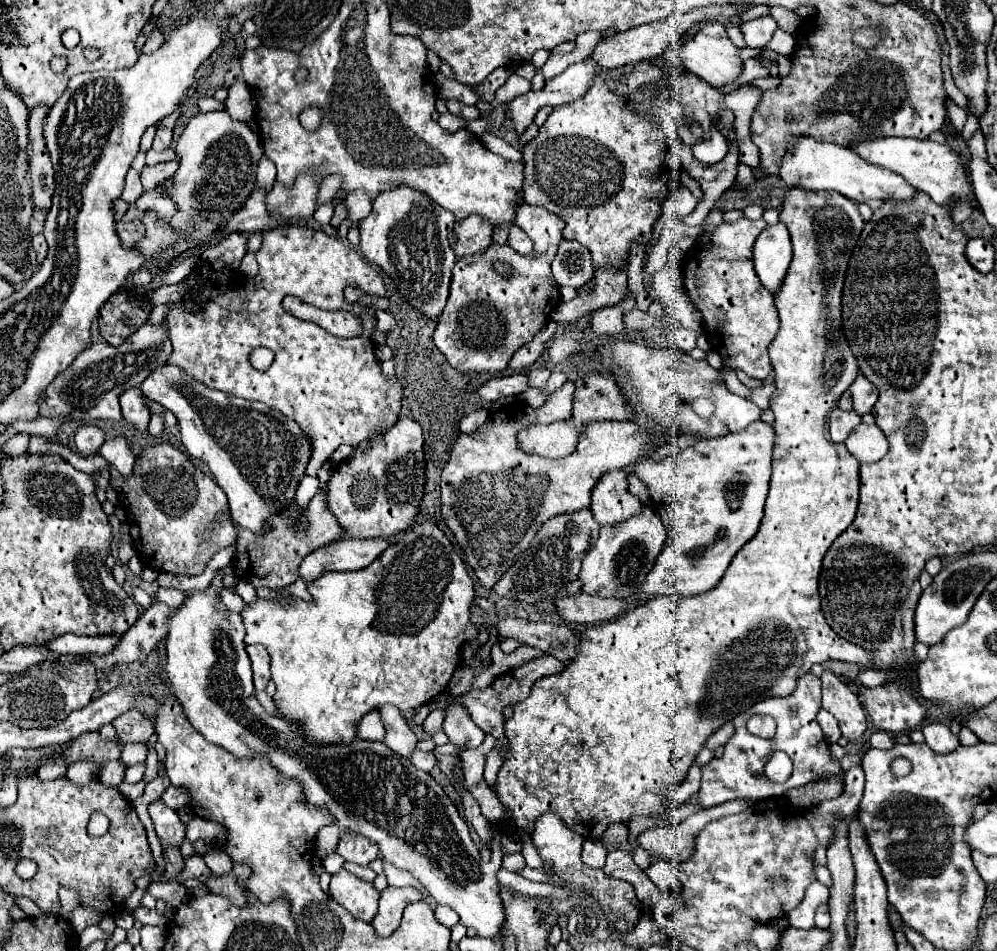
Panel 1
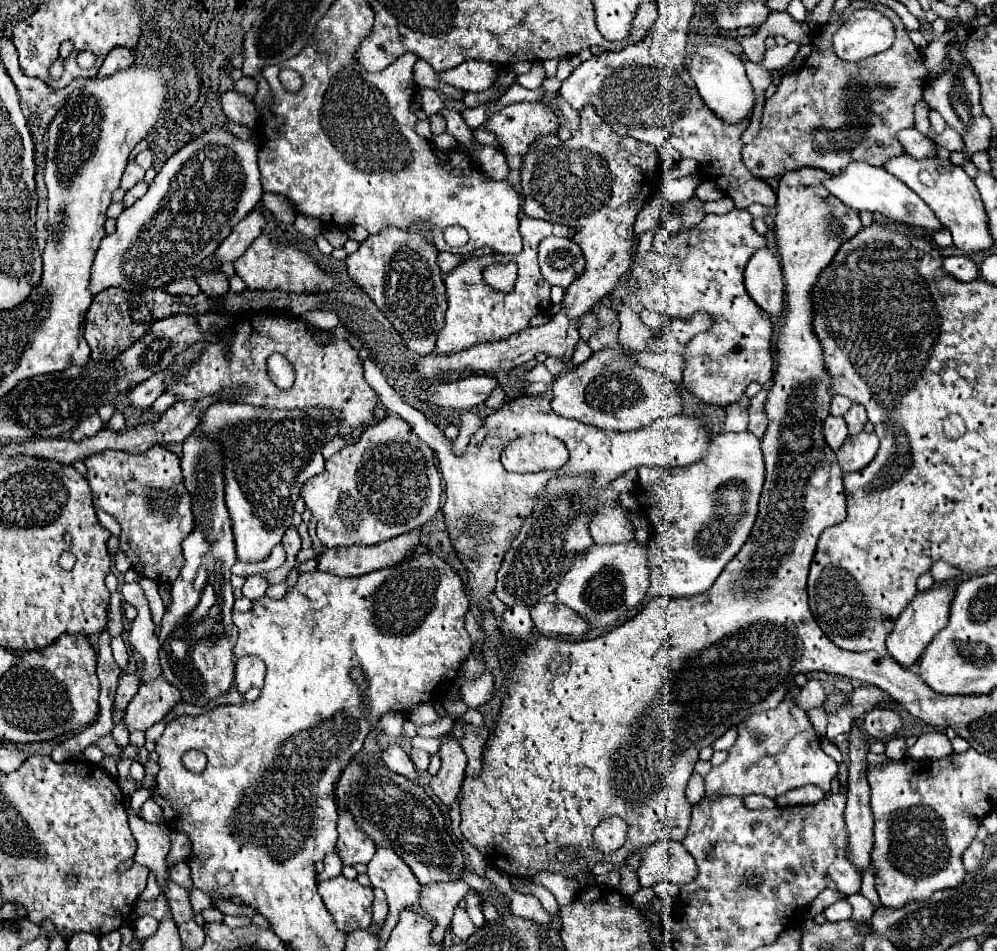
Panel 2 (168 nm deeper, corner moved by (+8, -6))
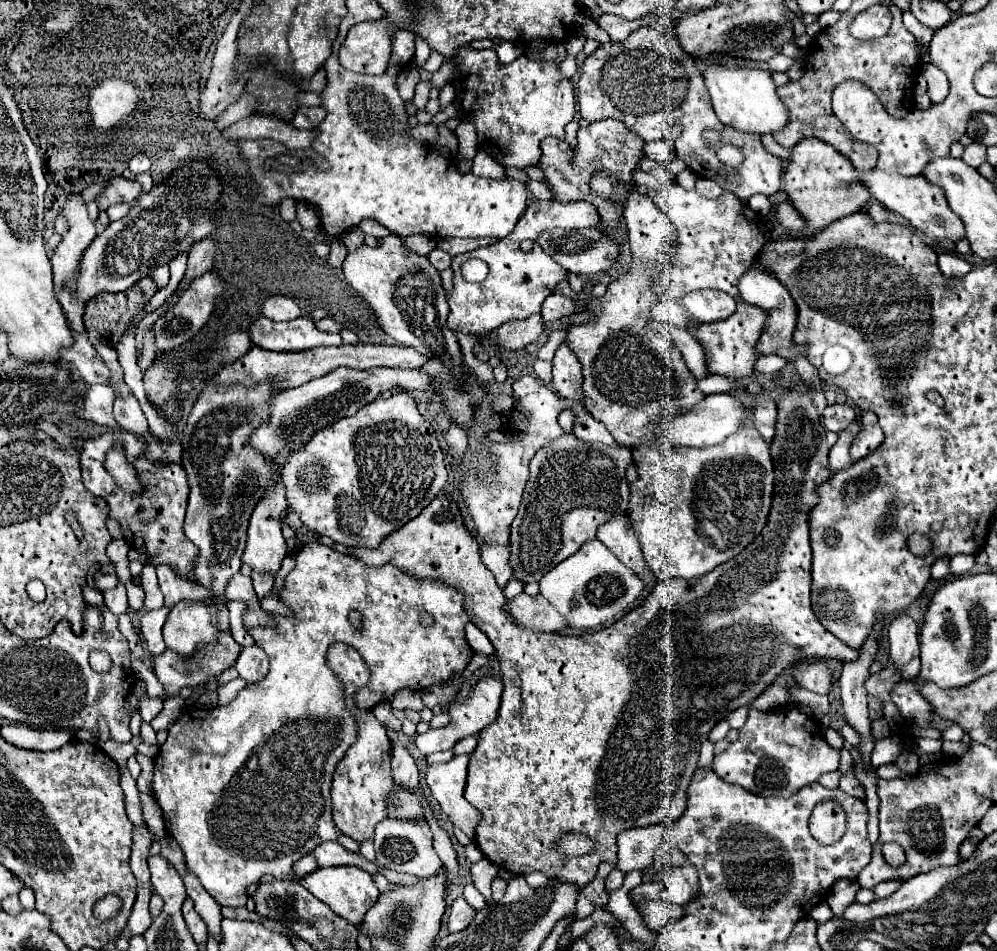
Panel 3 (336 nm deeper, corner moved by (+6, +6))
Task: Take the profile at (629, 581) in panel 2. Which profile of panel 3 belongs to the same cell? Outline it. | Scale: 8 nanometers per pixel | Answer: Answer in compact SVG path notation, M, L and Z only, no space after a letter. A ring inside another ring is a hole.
M598 539L586 541L578 553L558 563L538 585L540 593L566 617L568 625L576 629L602 627L626 611L644 589L644 581Z

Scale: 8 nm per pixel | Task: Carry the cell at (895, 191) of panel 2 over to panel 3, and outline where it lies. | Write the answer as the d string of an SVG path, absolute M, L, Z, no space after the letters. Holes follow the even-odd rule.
M868 169L860 173L860 183L870 191L870 195L890 211L900 213L906 221L912 223L912 227L926 233L932 241L950 239L958 241L964 239L964 225L956 213L948 207L948 201L944 201L944 191L936 185L930 185L922 175L916 177L904 177L900 173L886 173L882 169Z

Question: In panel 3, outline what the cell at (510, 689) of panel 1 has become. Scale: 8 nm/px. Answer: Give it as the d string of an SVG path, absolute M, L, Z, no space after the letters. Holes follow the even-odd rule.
M404 689L400 693L394 695L394 699L390 701L390 705L394 709L414 709L414 711L422 711L424 709L424 701L420 691L412 691L412 689Z

